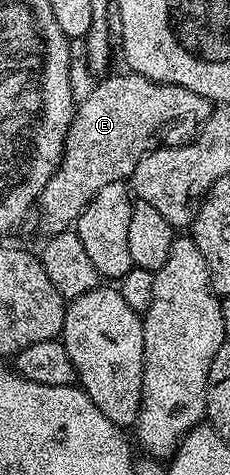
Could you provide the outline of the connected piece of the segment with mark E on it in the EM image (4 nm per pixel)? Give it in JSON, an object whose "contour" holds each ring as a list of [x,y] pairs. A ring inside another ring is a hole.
{"contour":[[[131,71],[123,72],[100,79],[105,81],[98,82],[93,89],[91,86],[75,106],[64,140],[60,166],[54,171],[54,175],[50,175],[46,187],[40,192],[38,213],[40,209],[40,229],[44,235],[62,233],[75,226],[80,212],[92,202],[94,195],[98,195],[102,187],[110,187],[110,183],[115,181],[127,182],[134,167],[138,167],[146,153],[188,144],[212,113],[213,102],[207,101],[202,95],[194,95],[194,91],[186,91],[186,87],[151,81]]]}

